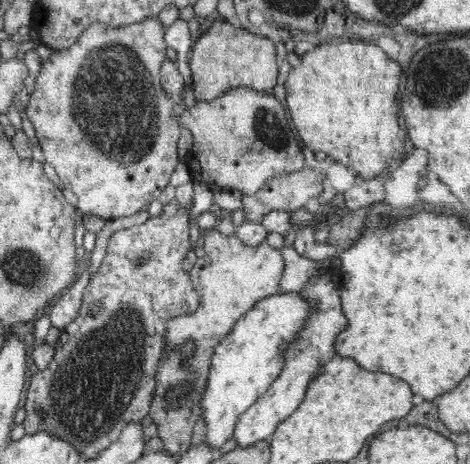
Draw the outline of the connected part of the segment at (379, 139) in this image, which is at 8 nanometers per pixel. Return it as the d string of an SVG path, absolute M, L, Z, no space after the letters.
M347 40L319 46L309 54L304 54L299 65L289 71L285 82L287 112L303 144L312 151L315 150L318 156L325 161L341 162L343 166L355 170L361 178L375 178L405 152L399 134L399 110L395 104L395 94L399 92L399 78L401 68L397 61L387 58L387 53L374 41L365 44L360 40Z

